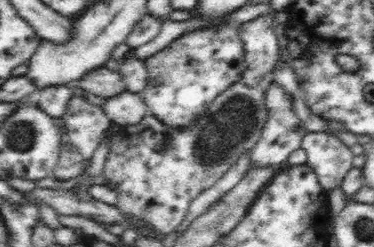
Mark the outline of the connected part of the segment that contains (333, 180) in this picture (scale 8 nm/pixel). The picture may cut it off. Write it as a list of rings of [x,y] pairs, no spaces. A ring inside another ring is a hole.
[[[308,132],[300,145],[306,151],[307,164],[314,170],[319,184],[326,191],[340,186],[353,168],[353,151],[329,132]]]

